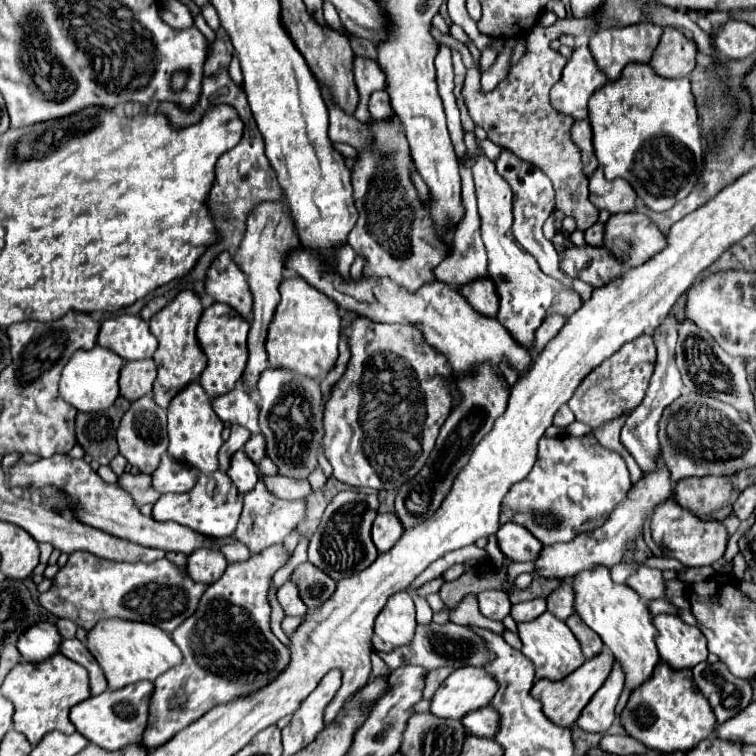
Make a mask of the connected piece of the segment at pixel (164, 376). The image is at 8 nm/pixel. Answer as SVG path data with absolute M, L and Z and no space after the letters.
M181 291L171 303L167 303L159 313L155 313L149 321L149 327L151 327L151 333L157 337L159 341L159 347L153 355L157 367L159 367L159 375L157 375L157 381L153 385L153 399L159 407L167 409L169 401L183 389L187 387L191 381L199 379L199 375L203 373L205 365L207 365L207 359L197 343L197 335L195 335L195 329L197 329L197 323L199 323L199 317L203 313L203 307L201 307L201 301L199 301L199 295L195 291Z

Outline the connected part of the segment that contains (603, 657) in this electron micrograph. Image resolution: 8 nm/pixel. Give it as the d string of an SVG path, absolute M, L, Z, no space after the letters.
M603 649L599 655L595 655L593 659L587 659L577 671L573 671L569 677L561 679L561 681L549 681L549 679L539 679L533 689L531 695L535 699L541 701L543 705L543 713L547 715L547 719L551 719L553 723L557 723L559 727L571 727L577 717L581 715L583 707L591 701L591 697L599 691L599 687L603 685L603 681L607 679L607 675L611 673L615 663L615 657L611 655L611 651Z

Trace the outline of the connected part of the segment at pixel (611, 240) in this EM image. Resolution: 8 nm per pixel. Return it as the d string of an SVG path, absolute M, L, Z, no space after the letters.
M617 213L605 225L605 245L619 255L627 267L637 267L663 251L665 235L643 213Z

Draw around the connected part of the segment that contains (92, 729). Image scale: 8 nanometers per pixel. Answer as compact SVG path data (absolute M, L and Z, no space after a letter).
M139 681L135 685L127 685L119 691L105 691L97 697L89 697L83 703L77 703L71 709L71 723L75 729L87 737L91 743L103 747L103 749L121 749L129 743L139 743L141 735L147 727L147 715L149 715L149 699L153 693L151 681Z

